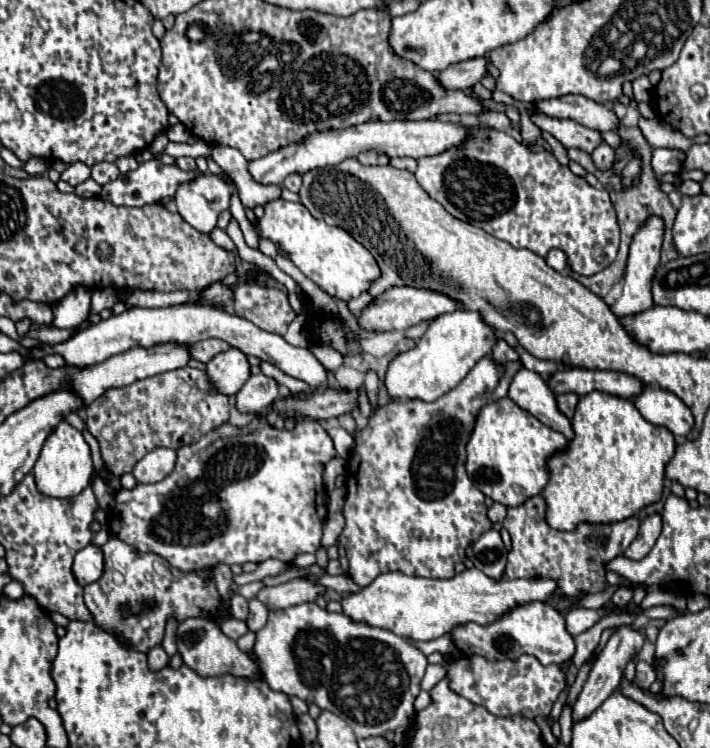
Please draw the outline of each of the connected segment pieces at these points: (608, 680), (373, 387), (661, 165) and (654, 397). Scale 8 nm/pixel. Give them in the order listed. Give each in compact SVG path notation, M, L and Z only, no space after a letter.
M630 625L618 627L618 631L612 633L612 637L608 639L608 643L604 645L604 649L598 655L598 659L596 659L596 663L594 663L590 675L588 675L588 681L586 681L582 693L578 695L578 701L572 707L572 721L574 723L590 717L618 689L618 683L620 683L620 679L624 675L626 663L638 655L642 645L644 645L644 635L640 631L636 631L636 629L632 629Z
M366 371L366 379L364 379L364 383L366 383L366 393L368 393L368 397L370 397L370 403L372 405L376 405L376 393L378 393L378 375L376 375L376 371Z
M654 149L652 153L652 167L658 177L666 173L678 173L682 171L682 163L686 159L686 153L680 149Z
M646 385L644 391L634 397L634 405L646 421L664 425L678 437L686 437L694 427L692 411L682 403L682 399L666 389Z

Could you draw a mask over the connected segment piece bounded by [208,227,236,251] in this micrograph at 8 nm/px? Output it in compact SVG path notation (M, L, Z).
M214 227L208 235L210 235L210 239L212 239L218 247L222 247L222 249L226 249L226 251L236 251L236 247L234 247L234 243L232 243L232 239L228 237L228 233L226 233L226 231L222 231L222 229Z

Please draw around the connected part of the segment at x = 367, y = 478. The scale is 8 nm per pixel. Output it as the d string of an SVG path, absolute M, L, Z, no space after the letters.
M484 357L450 393L434 403L410 399L392 401L378 407L368 419L368 425L356 433L354 453L348 459L348 473L354 481L348 481L346 485L348 495L342 509L346 525L338 537L338 543L346 549L348 575L356 585L366 587L386 571L450 579L454 577L454 565L464 561L466 547L484 531L492 529L492 523L486 517L484 493L478 491L466 475L466 443L476 425L478 411L490 403L490 395L502 373L502 365Z

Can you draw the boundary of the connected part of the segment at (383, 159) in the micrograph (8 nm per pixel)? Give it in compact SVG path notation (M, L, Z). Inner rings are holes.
M366 151L362 155L356 157L362 165L388 165L388 157L386 155L376 155L372 151Z

